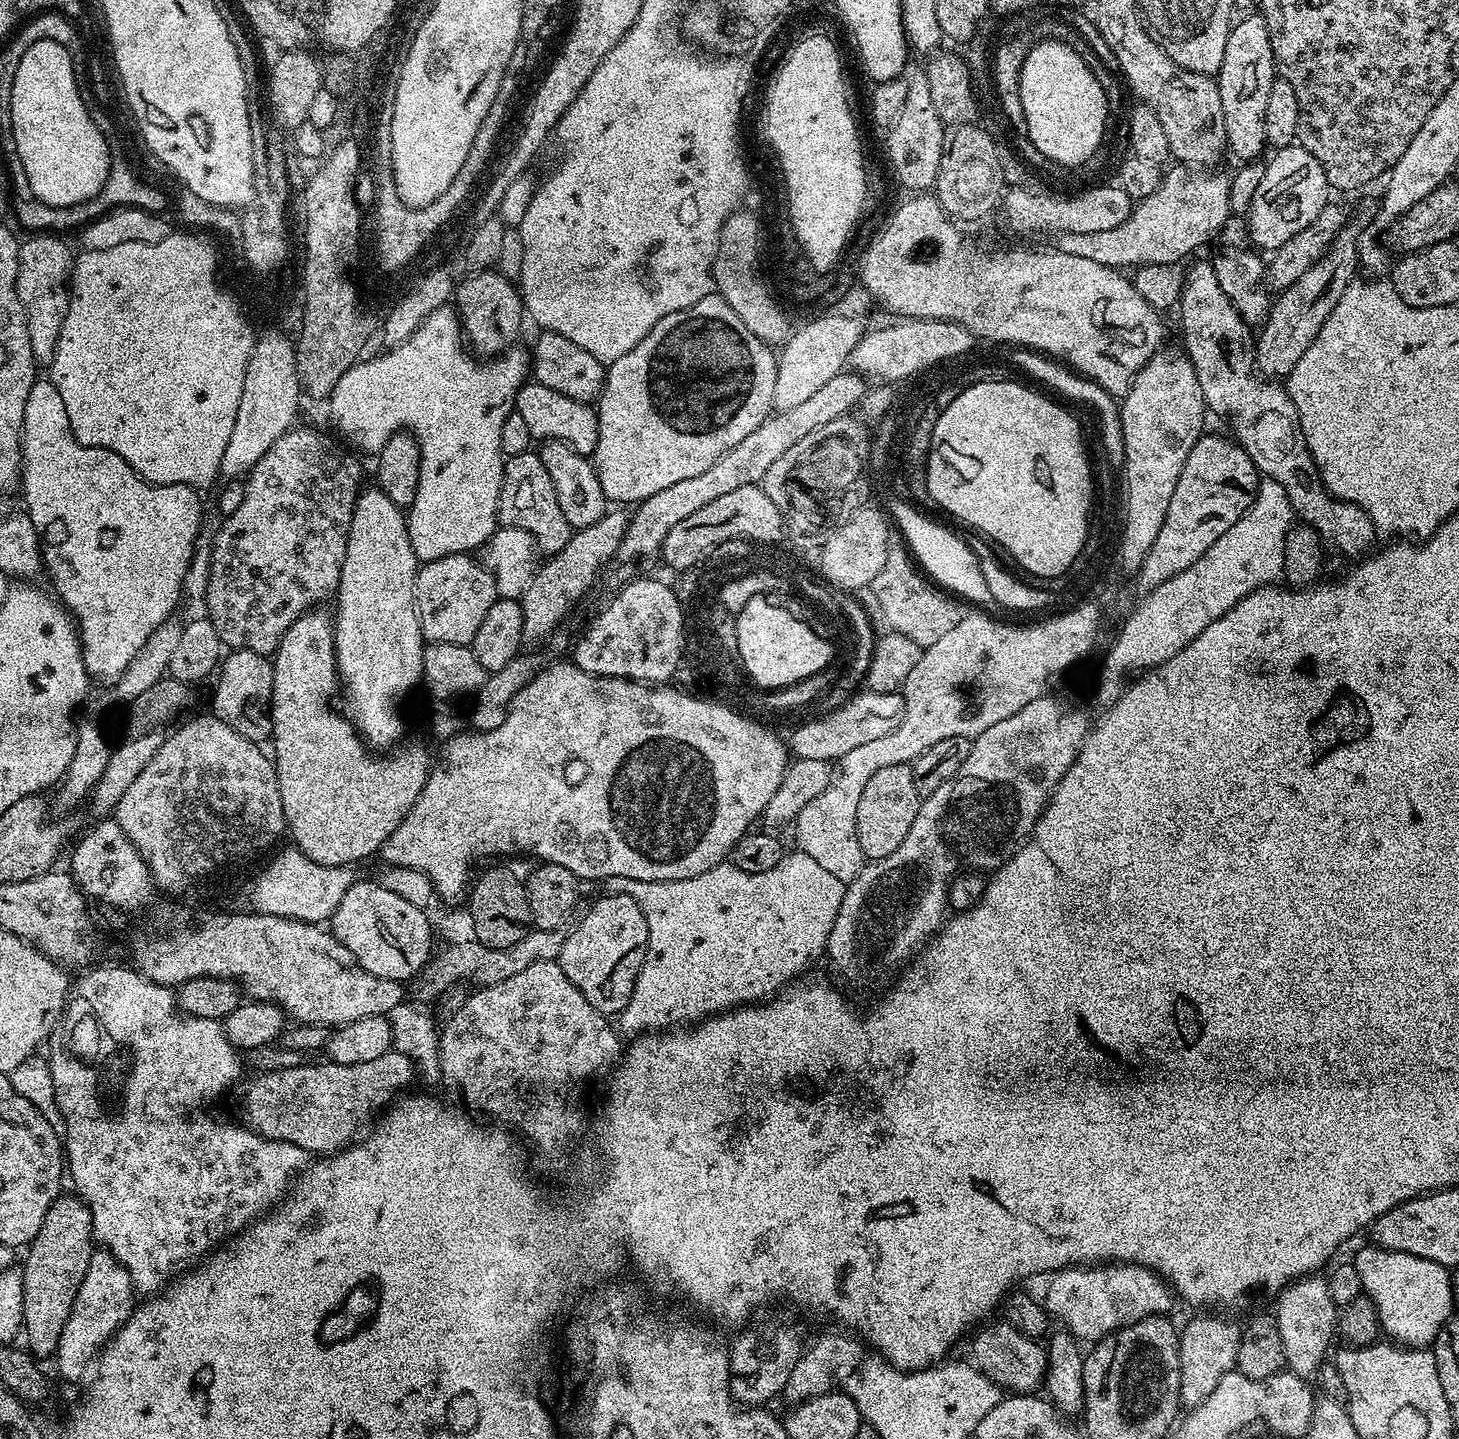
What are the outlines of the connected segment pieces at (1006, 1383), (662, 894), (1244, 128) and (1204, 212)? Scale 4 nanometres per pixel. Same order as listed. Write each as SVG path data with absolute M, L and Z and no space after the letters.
M1012 1323L987 1324L979 1329L980 1333L977 1331L971 1337L971 1340L973 1339L971 1363L980 1369L983 1376L993 1380L1001 1390L1011 1390L1016 1394L1035 1393L1036 1387L1040 1388L1048 1375L1048 1353L1045 1345L1023 1336Z
M792 850L780 859L778 866L774 866L774 870L762 870L762 874L746 874L746 870L738 870L738 866L725 862L706 870L706 874L698 874L694 878L659 880L658 882L621 880L618 887L623 895L634 898L640 903L640 909L646 918L646 926L648 927L646 958L638 970L638 978L634 982L630 1002L618 1013L621 1029L624 1027L626 1031L632 1032L631 1034L640 1034L645 1030L668 1030L673 1026L683 1025L685 1022L699 1022L708 1019L709 1016L715 1016L746 1004L763 1002L787 988L797 978L803 977L805 975L803 972L819 956L825 955L828 947L828 935L834 926L834 918L838 918L838 906L842 906L846 884L845 881L834 878L834 874L830 874L824 867L818 866L818 862L814 862L814 858L810 858L810 854Z
M1244 14L1233 23L1226 38L1226 54L1222 54L1222 66L1215 77L1216 85L1222 98L1222 122L1226 122L1227 151L1237 156L1237 161L1247 162L1257 159L1260 151L1265 151L1266 138L1266 106L1270 95L1270 86L1278 79L1274 54L1270 46L1270 34L1263 15Z
M1172 166L1161 175L1159 184L1144 201L1137 203L1121 227L1113 230L1091 231L1090 234L1074 234L1073 231L1057 233L1056 250L1064 254L1074 254L1075 257L1090 258L1091 261L1108 267L1135 269L1141 264L1180 264L1191 252L1199 250L1203 244L1208 244L1227 225L1230 219L1229 177L1223 176L1220 170L1197 170L1187 166Z

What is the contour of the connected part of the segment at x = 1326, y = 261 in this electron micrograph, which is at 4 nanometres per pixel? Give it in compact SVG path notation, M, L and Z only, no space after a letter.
M1346 226L1328 247L1328 253L1318 258L1294 286L1271 301L1267 317L1259 329L1261 332L1254 340L1254 364L1265 377L1287 378L1292 373L1294 366L1298 366L1298 358L1302 358L1310 342L1318 338L1318 330L1322 330L1326 318L1330 318L1330 310L1338 306L1338 298L1342 298L1346 286L1357 279L1359 268L1358 232L1352 226Z

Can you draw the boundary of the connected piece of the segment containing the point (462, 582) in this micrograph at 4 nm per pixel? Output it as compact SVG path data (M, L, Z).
M463 552L429 560L416 569L416 613L425 641L471 645L474 634L478 634L478 626L482 626L482 618L486 618L486 613L490 611L490 606L494 606L496 599L494 578L480 565L479 559Z

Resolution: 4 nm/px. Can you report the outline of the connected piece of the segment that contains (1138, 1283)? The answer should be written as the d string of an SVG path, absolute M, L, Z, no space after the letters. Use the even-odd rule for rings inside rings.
M1101 1262L1091 1266L1061 1268L1051 1273L1042 1304L1053 1317L1064 1319L1063 1327L1081 1341L1095 1342L1147 1316L1171 1313L1174 1293L1168 1281L1141 1264Z

